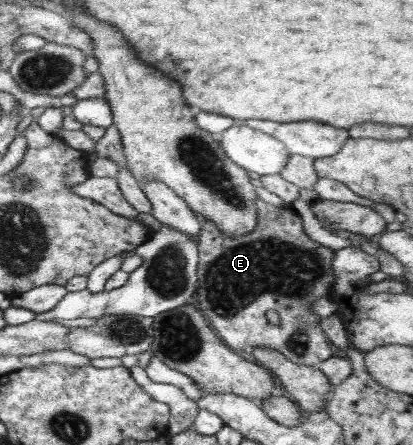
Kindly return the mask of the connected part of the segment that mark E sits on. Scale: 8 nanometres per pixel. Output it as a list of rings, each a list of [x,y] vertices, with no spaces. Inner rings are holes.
[[[258,197],[256,205],[258,216],[256,227],[250,233],[237,235],[236,237],[225,235],[225,233],[222,233],[209,219],[203,219],[203,224],[197,241],[199,249],[199,264],[197,267],[197,290],[195,291],[194,298],[198,300],[198,309],[200,309],[201,315],[206,319],[207,325],[222,339],[224,344],[229,346],[230,349],[238,349],[238,351],[242,351],[242,348],[251,349],[252,347],[275,349],[282,353],[288,361],[294,362],[294,364],[315,367],[320,362],[333,357],[332,350],[330,350],[330,343],[328,343],[329,339],[319,326],[319,320],[321,320],[321,317],[314,314],[312,307],[313,302],[319,301],[319,299],[323,297],[332,297],[331,291],[333,290],[335,273],[333,272],[331,265],[334,257],[334,250],[318,244],[318,242],[312,240],[304,232],[304,229],[302,228],[302,220],[291,205],[285,207],[274,207]],[[268,311],[276,311],[276,313],[278,313],[278,317],[280,317],[280,324],[278,324],[278,326],[270,325],[268,318],[266,318],[266,313],[268,313]]]

